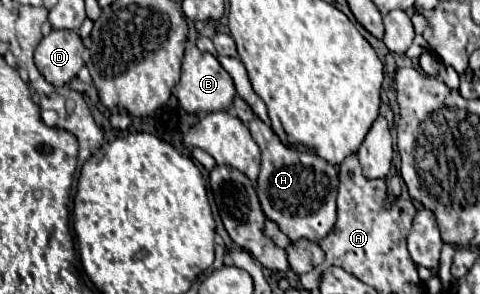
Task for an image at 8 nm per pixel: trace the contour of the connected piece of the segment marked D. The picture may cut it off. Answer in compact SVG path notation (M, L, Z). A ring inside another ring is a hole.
M51 31L35 49L35 65L51 85L61 87L83 67L81 49L83 43L75 31Z

